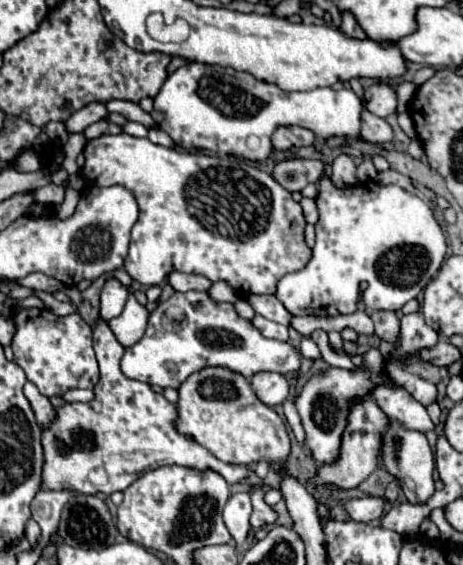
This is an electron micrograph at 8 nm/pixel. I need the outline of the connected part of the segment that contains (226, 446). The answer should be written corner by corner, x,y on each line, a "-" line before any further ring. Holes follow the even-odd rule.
207,367
199,373
193,373
181,387
179,387
179,431
185,435
191,435
197,443
207,447
217,459
231,463
231,465
251,465
261,459
269,463
269,467
275,473
285,473
285,461
289,457
289,435
283,419
277,415
277,411
257,399
253,393
249,381
245,377
225,371
221,367
-
205,379
215,381
229,381
237,397
235,399
205,399
199,393
199,385

